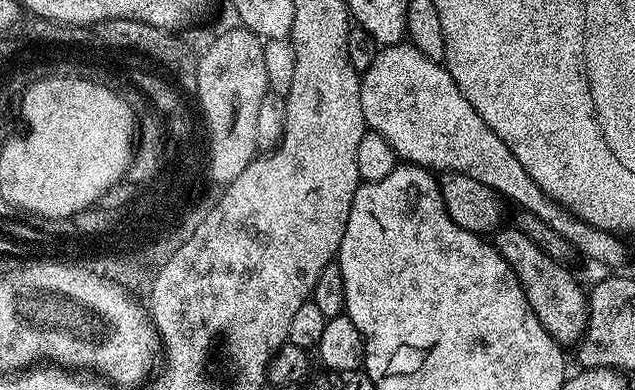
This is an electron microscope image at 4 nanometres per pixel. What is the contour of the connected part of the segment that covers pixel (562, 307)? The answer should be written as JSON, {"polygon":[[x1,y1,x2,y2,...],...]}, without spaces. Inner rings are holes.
{"polygon":[[500,227,494,230,493,244,501,259,505,259,505,263,509,263,509,267,517,275,525,291,525,299,533,315,537,315,541,327,545,327,545,331,549,331,552,339,560,345,574,346,587,329,588,294,575,282,574,275,566,269,568,266,554,261,542,245,529,239,529,235,521,235,521,231,514,227]]}

